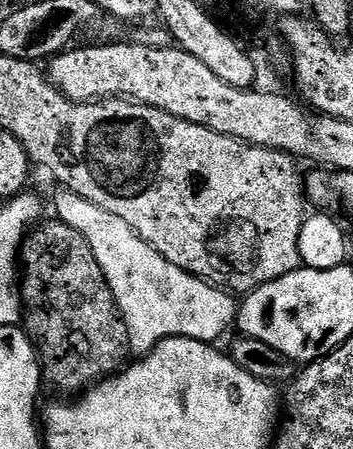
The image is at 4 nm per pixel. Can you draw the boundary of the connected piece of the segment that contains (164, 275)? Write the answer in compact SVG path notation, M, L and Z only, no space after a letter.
M62 188L59 191L60 201L71 201L66 206L65 221L76 227L84 236L84 240L88 240L88 244L104 272L106 283L109 284L110 291L114 294L118 310L122 313L122 319L128 328L130 348L135 355L145 356L156 348L156 344L169 338L191 338L214 344L219 341L217 338L229 326L235 325L239 303L233 293L223 290L221 286L211 286L202 278L197 278L195 274L184 272L184 268L176 268L176 264L172 264L167 258L160 256L160 252L156 252L156 248L152 248L152 244L144 241L132 228L132 224L120 220L120 216L112 216L112 212L104 212L104 208L77 197L71 190Z

